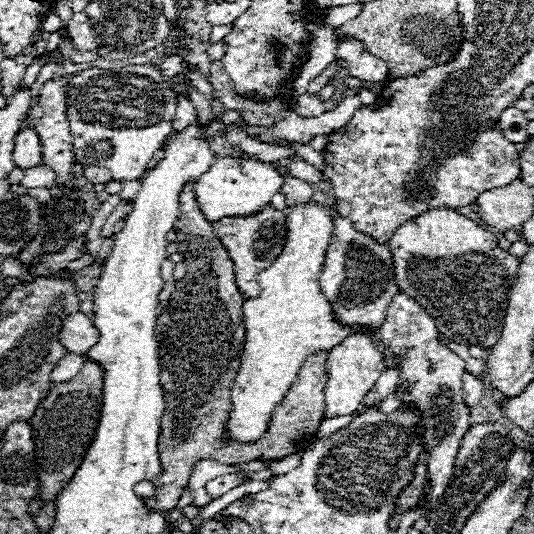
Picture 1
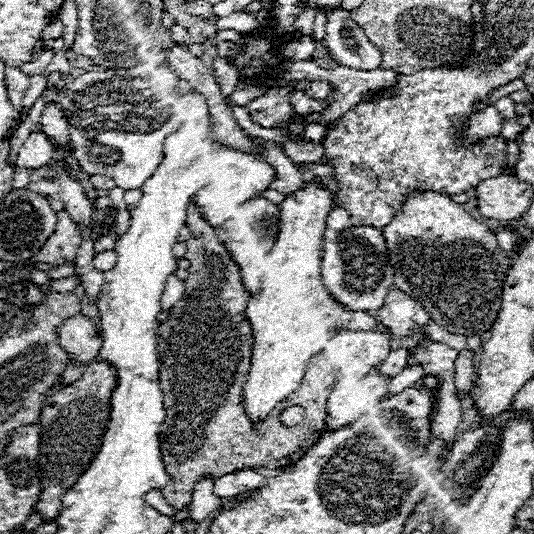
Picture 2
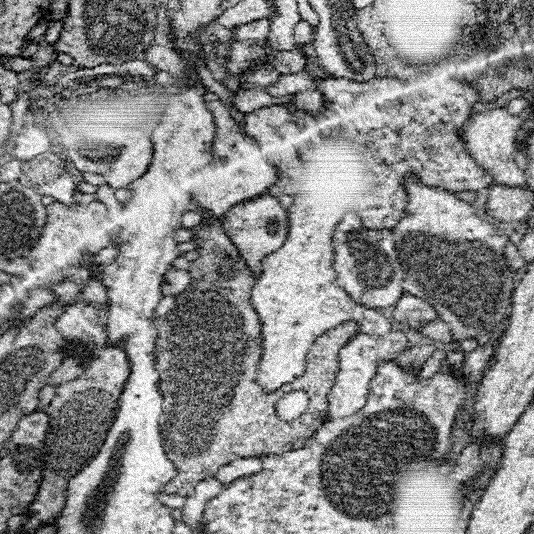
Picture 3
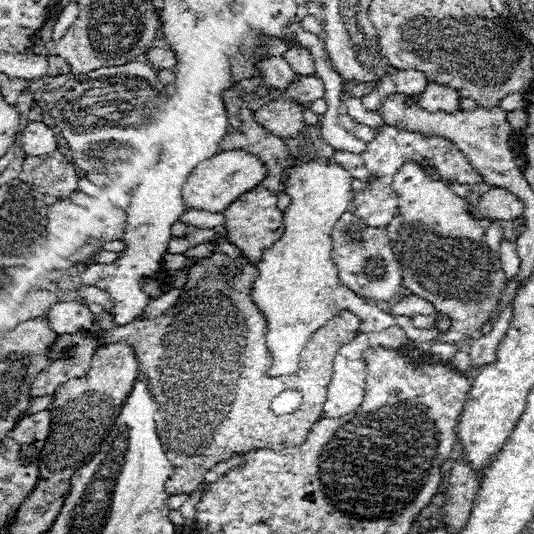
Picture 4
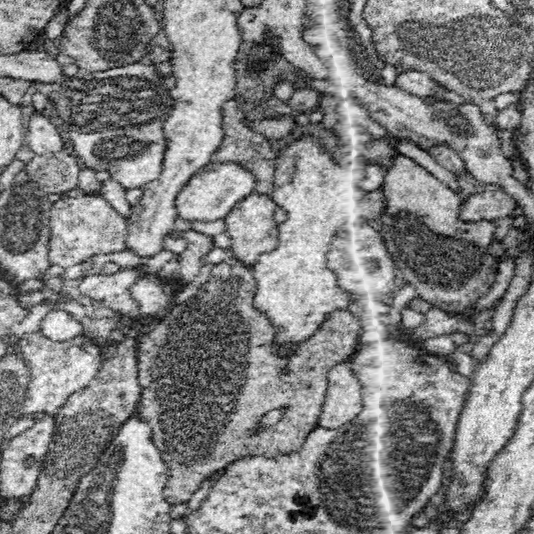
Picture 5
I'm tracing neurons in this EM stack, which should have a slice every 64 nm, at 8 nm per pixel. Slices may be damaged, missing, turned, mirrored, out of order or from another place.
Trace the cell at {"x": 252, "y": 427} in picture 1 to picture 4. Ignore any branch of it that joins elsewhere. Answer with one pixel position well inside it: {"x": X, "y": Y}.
{"x": 299, "y": 288}

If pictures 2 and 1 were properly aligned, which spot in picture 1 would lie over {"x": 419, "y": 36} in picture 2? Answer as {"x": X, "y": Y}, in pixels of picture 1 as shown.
{"x": 423, "y": 42}

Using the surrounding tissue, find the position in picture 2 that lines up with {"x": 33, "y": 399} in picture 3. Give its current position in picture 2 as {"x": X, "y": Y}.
{"x": 30, "y": 408}

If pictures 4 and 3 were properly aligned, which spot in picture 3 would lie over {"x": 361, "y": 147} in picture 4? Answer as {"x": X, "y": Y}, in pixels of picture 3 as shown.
{"x": 364, "y": 149}

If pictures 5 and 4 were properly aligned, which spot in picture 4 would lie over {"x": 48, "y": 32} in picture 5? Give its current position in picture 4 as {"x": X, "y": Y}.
{"x": 44, "y": 32}

